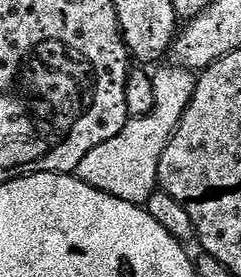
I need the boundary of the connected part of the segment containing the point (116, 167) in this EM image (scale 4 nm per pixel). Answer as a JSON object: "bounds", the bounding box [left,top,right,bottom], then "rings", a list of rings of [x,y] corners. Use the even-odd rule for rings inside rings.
{"bounds":[76,66,198,204],"rings":[[[158,66],[153,75],[155,109],[151,109],[151,113],[141,119],[130,118],[125,128],[111,137],[111,141],[95,145],[95,149],[91,149],[91,153],[87,153],[83,161],[79,161],[76,178],[119,201],[148,204],[149,198],[159,187],[157,174],[163,149],[167,149],[169,138],[177,132],[187,105],[191,105],[198,81],[198,76],[186,67],[165,66]]]}

